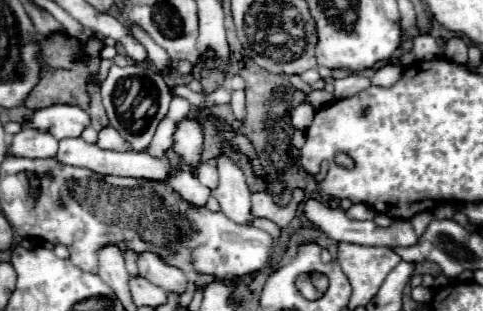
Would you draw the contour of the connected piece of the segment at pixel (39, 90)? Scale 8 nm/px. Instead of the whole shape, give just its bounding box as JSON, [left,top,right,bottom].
[25,35,101,111]

